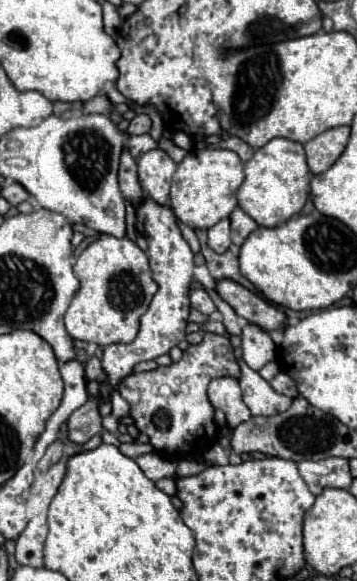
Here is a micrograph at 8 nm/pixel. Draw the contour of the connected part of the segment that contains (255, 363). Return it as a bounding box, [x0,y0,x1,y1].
[241,324,276,370]

